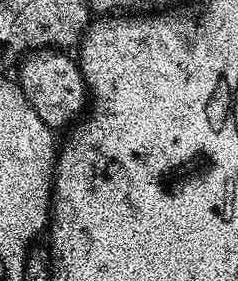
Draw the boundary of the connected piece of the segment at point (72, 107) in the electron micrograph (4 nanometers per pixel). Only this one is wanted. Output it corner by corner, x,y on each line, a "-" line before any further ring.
54,48
36,50
18,63
18,70
17,84
25,100
29,100
33,112
37,112
41,120
45,120
49,129
66,131
84,113
89,102
87,85
79,70
78,61
70,53

